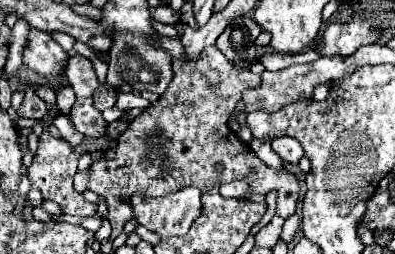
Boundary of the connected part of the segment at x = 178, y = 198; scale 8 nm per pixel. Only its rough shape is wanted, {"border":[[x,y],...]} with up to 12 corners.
{"border":[[201,191],[135,195],[135,219],[161,237],[183,235],[201,213]]}

